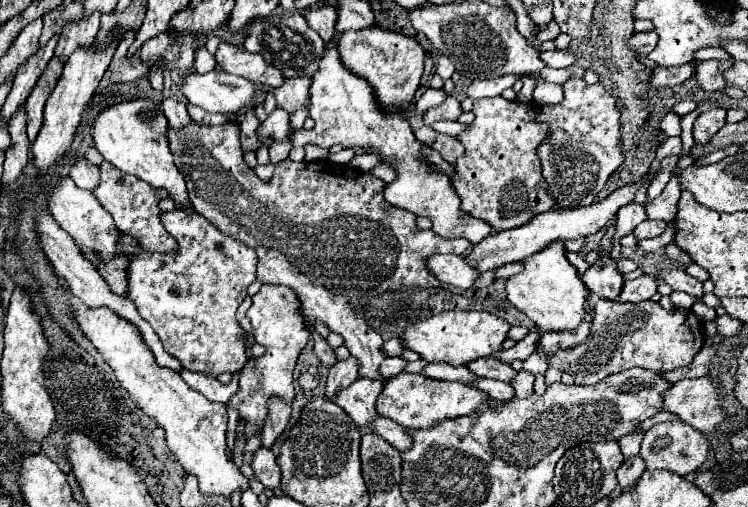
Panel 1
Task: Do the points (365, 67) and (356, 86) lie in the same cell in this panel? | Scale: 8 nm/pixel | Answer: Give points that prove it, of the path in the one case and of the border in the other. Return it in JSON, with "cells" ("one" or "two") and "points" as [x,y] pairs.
{"cells":"two","points":[[335,42],[342,63],[352,73],[358,74],[362,79],[366,79],[370,83],[374,88],[377,102],[384,109],[388,110]]}

